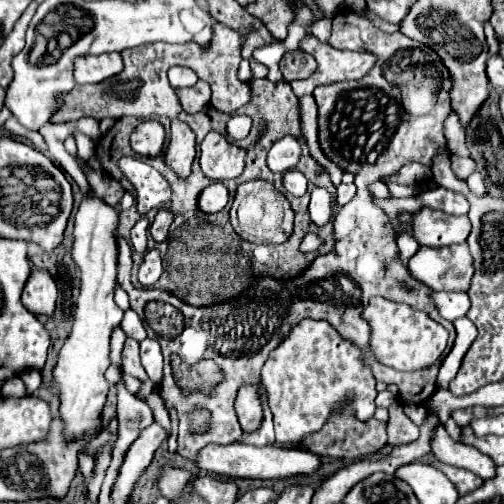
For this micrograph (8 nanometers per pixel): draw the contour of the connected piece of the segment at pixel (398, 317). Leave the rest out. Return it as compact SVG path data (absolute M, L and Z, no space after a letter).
M371 298L361 316L371 328L369 350L375 360L385 366L397 366L399 370L415 372L435 364L447 346L447 330L431 320L425 312L419 312L407 304L389 302L385 298Z

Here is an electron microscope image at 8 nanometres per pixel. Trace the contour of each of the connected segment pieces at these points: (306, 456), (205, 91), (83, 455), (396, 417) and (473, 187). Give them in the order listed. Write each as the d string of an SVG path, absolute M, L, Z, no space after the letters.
M241 440L231 444L207 444L199 450L199 456L195 456L195 464L199 468L229 476L229 478L289 478L295 474L311 474L319 466L319 456L311 454L303 448L279 448L279 446L251 446L243 444Z
M199 80L195 86L191 88L175 88L175 94L179 98L179 104L183 108L183 112L187 114L195 114L199 112L205 104L209 104L211 98L211 88L209 84L205 84L203 80Z
M81 450L78 455L78 464L82 475L84 476L85 482L91 479L93 475L94 460L86 451Z
M391 404L389 406L389 422L387 422L387 436L389 436L389 442L399 446L399 444L405 444L405 442L411 442L417 438L417 432L419 428L405 416L403 408L397 406L397 404Z
M477 169L468 178L467 184L470 188L470 190L478 196L482 196L486 191L485 183L483 182L483 178L482 178L481 174L479 174L479 171Z

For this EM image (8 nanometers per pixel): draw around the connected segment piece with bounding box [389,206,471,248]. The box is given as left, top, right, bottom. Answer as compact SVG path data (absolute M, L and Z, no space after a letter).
M423 206L421 210L417 210L411 216L409 230L405 230L401 226L399 216L393 216L389 224L391 224L395 236L401 236L403 232L409 232L419 242L419 246L435 246L435 248L465 242L469 232L471 232L469 218L449 216L441 210L431 210L427 206Z

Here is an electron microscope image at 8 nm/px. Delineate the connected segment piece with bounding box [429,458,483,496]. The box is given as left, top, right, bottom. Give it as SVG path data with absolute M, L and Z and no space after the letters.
M431 460L429 462L431 466L435 466L437 470L441 470L453 484L455 484L455 488L457 488L457 492L463 496L465 492L471 492L471 490L475 490L483 480L479 478L479 476L475 476L473 472L469 472L469 470L463 470L463 468L455 468L455 466L449 466L449 464L443 464L443 462L439 462L439 460Z

